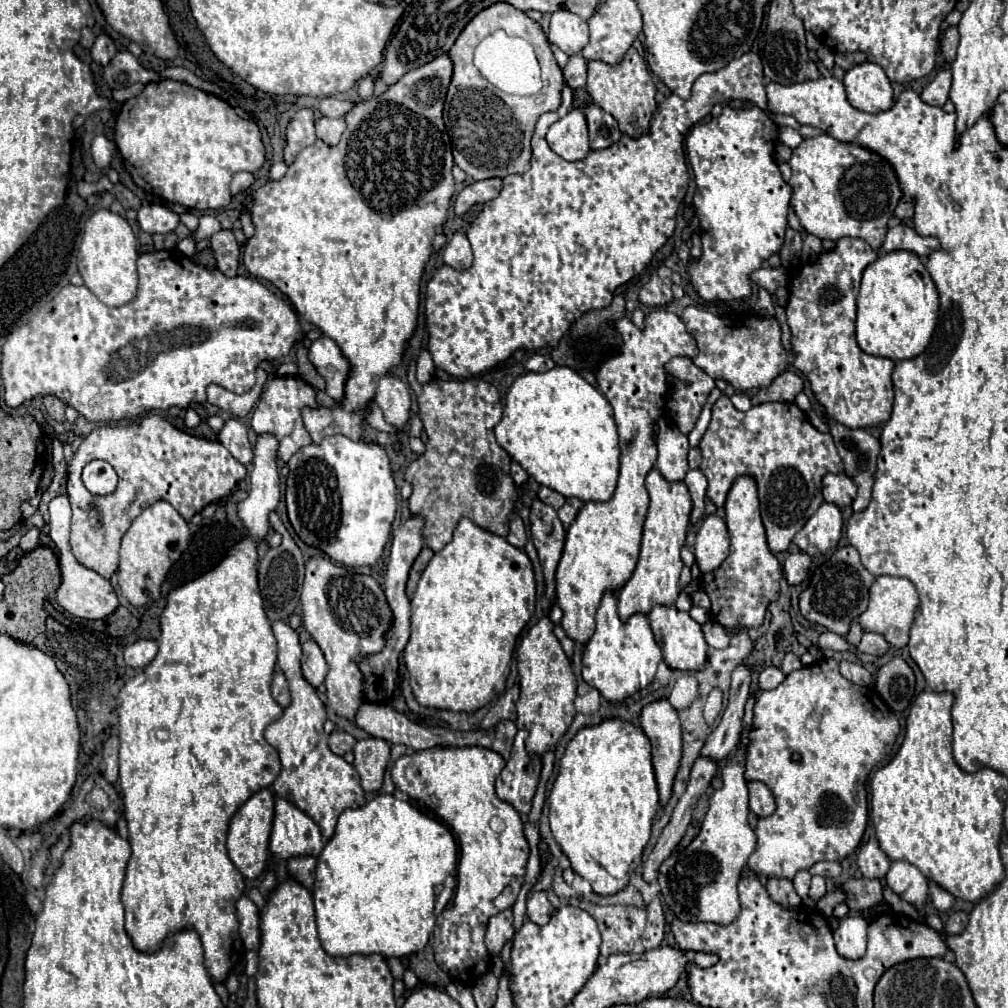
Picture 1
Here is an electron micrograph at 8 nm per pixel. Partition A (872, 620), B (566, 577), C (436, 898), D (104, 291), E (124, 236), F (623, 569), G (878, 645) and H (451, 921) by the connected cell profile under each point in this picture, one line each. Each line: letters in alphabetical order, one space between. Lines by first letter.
A
B F
C
D E
G
H

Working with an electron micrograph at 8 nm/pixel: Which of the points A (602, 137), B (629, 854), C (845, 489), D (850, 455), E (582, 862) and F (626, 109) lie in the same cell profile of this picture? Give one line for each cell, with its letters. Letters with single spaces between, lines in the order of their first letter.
A
B E
C
D
F

